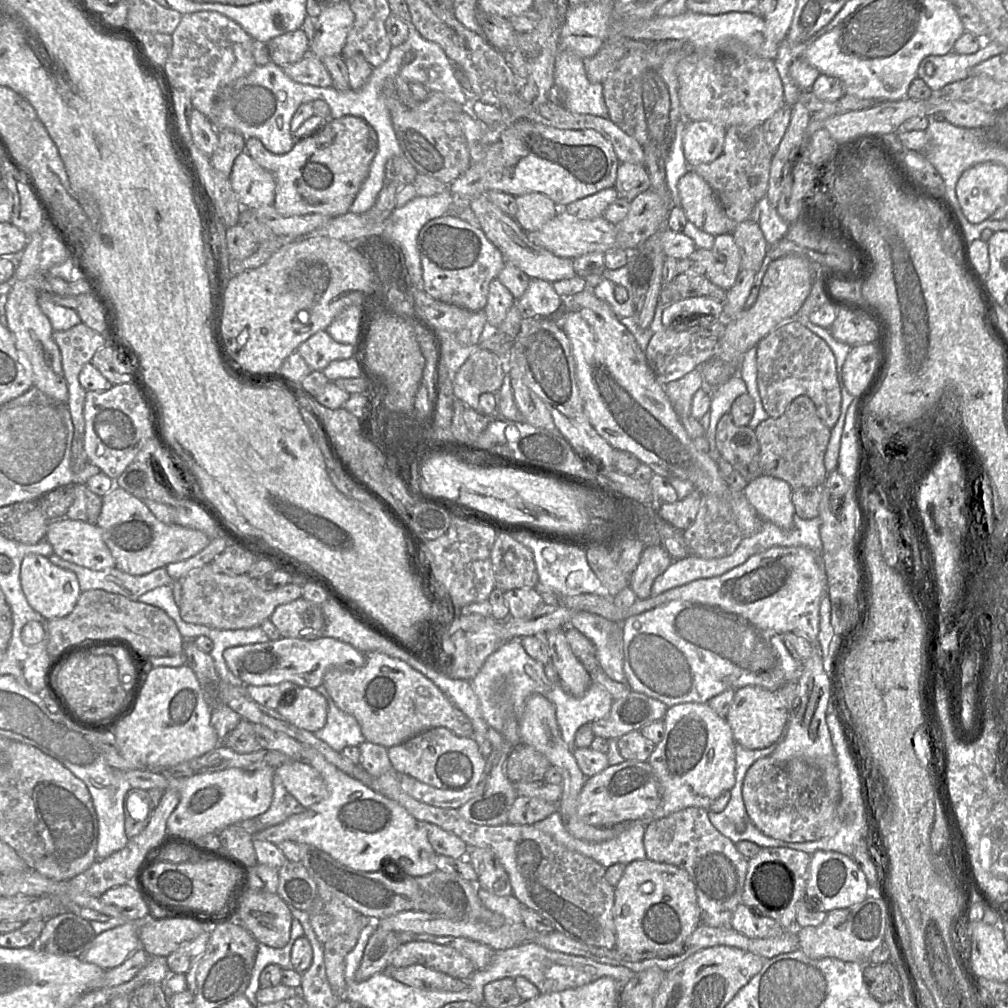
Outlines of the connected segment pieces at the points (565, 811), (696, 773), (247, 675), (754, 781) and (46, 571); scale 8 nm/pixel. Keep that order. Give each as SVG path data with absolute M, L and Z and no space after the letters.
M533 694L528 698L524 712L519 720L519 732L521 743L529 745L542 753L562 775L562 794L557 806L558 811L562 816L563 824L568 832L577 839L589 842L603 842L618 835L626 824L597 827L588 825L579 818L577 814L578 799L587 778L577 764L572 752L573 748L569 747L562 739L560 728L556 719L555 708L547 698L541 694Z
M682 703L668 708L663 721L663 739L655 745L647 760L658 779L661 802L647 818L641 820L645 824L688 807L708 810L723 792L731 790L735 784L735 740L726 718L716 714L707 703Z
M331 637L313 640L280 638L264 643L227 648L223 657L228 669L245 685L265 686L291 682L298 687L316 689L322 685L325 673L331 669L354 671L366 662L366 654L352 645Z
M771 756L758 759L746 772L742 798L752 823L763 834L775 839L794 843L816 841L831 837L840 829L837 803L829 798L824 777L819 768L807 759L791 759L786 762L776 762Z
M28 554L22 561L20 580L29 605L47 620L64 617L75 608L82 593L76 574L50 562L39 554Z

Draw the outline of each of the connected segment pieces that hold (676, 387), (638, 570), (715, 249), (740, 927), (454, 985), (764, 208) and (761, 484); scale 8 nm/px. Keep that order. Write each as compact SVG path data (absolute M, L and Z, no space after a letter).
M700 367L664 385L664 390L678 414L680 420L682 417L691 416L691 403L695 392L705 386L704 378Z
M660 545L644 548L639 563L630 577L630 587L637 599L651 596L655 579L666 571L672 561L670 555Z
M732 233L715 236L710 249L712 262L705 276L718 287L728 291L741 270L740 253Z
M742 903L734 911L730 927L749 938L770 938L785 931L777 921L756 914Z
M420 964L399 968L389 965L384 971L408 986L426 990L458 992L465 989L467 985L464 980L454 978Z
M766 195L754 207L753 218L760 226L768 245L780 240L788 231L790 224L786 222L772 206Z
M760 475L748 482L743 493L764 521L771 522L783 530L793 528L795 508L792 503L792 488L787 482Z

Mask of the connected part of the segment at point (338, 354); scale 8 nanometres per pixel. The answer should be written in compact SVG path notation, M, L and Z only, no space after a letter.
M326 330L319 331L303 342L297 349L312 371L322 372L334 360L355 356L350 344L335 341Z

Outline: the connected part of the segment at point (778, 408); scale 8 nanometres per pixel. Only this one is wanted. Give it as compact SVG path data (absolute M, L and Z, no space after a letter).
M798 321L779 324L756 345L757 386L765 411L771 418L780 417L799 396L809 397L823 423L831 429L841 407L835 357L824 340Z

